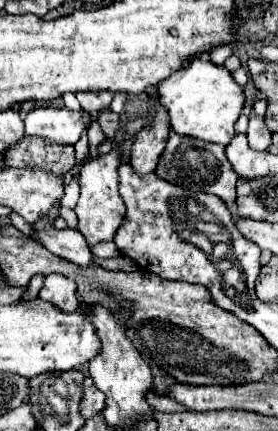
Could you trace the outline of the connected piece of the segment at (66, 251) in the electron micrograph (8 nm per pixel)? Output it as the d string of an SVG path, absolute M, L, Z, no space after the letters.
M58 207L34 223L36 241L42 241L42 245L48 251L52 251L54 255L58 255L70 263L76 263L80 267L92 265L94 255L92 255L88 243L84 241L84 237L80 237L80 233L76 233L76 229L70 229L70 227L54 229L52 221L56 217L58 217Z

